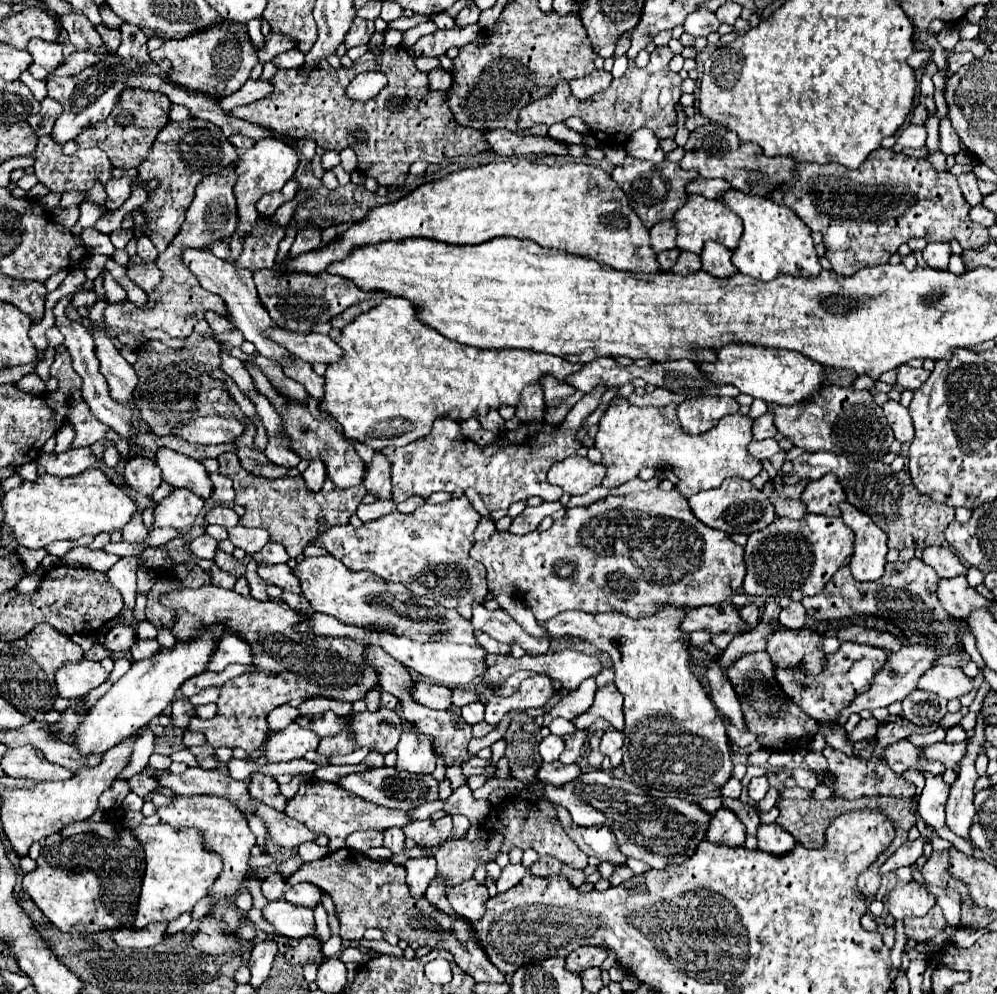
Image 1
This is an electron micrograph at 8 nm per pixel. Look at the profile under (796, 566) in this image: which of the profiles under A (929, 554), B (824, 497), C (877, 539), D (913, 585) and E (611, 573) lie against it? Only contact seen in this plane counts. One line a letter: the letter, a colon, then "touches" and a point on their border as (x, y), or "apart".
A: apart
B: touches (824, 515)
C: touches (852, 536)
D: touches (826, 583)
E: touches (745, 568)

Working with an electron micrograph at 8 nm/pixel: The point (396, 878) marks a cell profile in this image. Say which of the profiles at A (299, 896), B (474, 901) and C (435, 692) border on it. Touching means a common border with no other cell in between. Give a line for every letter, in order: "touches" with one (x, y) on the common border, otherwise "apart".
A: touches (309, 883)
B: touches (463, 917)
C: apart

